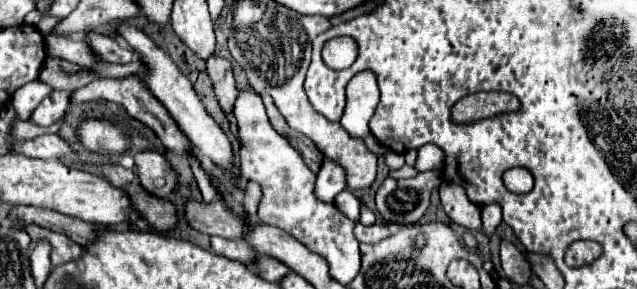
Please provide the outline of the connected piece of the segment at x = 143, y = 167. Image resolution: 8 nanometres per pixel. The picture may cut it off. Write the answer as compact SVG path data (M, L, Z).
M139 152L135 154L135 168L139 184L153 196L167 196L177 182L177 176L169 162L159 152Z

